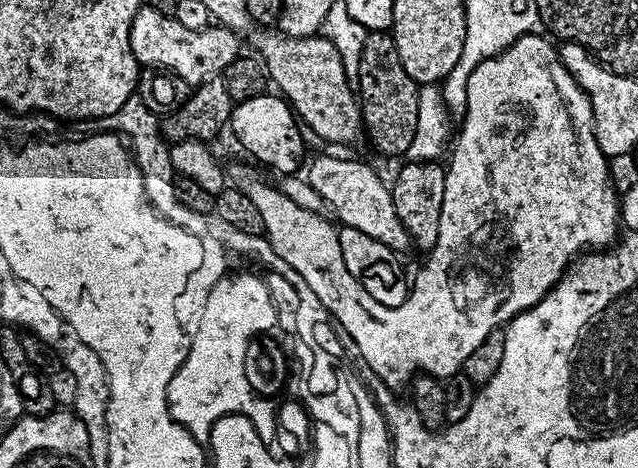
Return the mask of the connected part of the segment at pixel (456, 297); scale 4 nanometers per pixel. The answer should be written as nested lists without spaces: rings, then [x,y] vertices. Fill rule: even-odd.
[[[528,34],[521,37],[516,44],[509,45],[504,52],[494,57],[493,62],[478,64],[470,79],[467,80],[467,111],[462,113],[463,129],[460,132],[458,129],[453,140],[453,147],[449,152],[451,165],[448,163],[445,168],[447,174],[445,202],[441,202],[441,226],[437,234],[437,242],[429,250],[428,256],[431,257],[428,258],[427,265],[416,276],[414,273],[407,300],[401,302],[401,306],[390,308],[377,302],[377,298],[373,298],[373,294],[369,294],[365,286],[361,286],[361,282],[357,282],[357,278],[353,278],[353,274],[345,270],[345,258],[341,258],[339,232],[334,223],[331,225],[329,221],[322,220],[324,217],[318,212],[310,212],[297,206],[297,202],[293,202],[293,198],[280,192],[278,187],[271,185],[270,188],[269,185],[262,184],[259,180],[251,180],[248,184],[242,185],[243,192],[249,198],[253,198],[253,206],[257,206],[262,231],[267,231],[266,243],[273,246],[275,255],[281,257],[287,268],[297,270],[297,274],[305,278],[309,290],[313,290],[313,294],[321,298],[321,306],[325,306],[325,310],[329,310],[335,317],[335,321],[347,331],[351,343],[358,348],[365,362],[369,362],[373,374],[385,381],[393,390],[399,390],[402,384],[410,385],[416,374],[426,374],[436,378],[456,375],[462,369],[465,358],[469,358],[469,354],[473,354],[473,350],[477,350],[477,346],[481,346],[481,342],[485,342],[485,338],[489,338],[491,332],[506,325],[520,312],[527,312],[534,304],[541,302],[544,294],[561,279],[569,265],[580,253],[584,250],[606,249],[616,239],[615,231],[620,231],[619,206],[621,200],[617,192],[615,196],[615,188],[611,185],[611,172],[607,169],[608,157],[604,156],[601,146],[597,146],[589,98],[581,90],[579,83],[569,74],[569,70],[565,70],[565,66],[560,62],[556,45],[554,43],[551,45],[545,37],[539,35]]]

